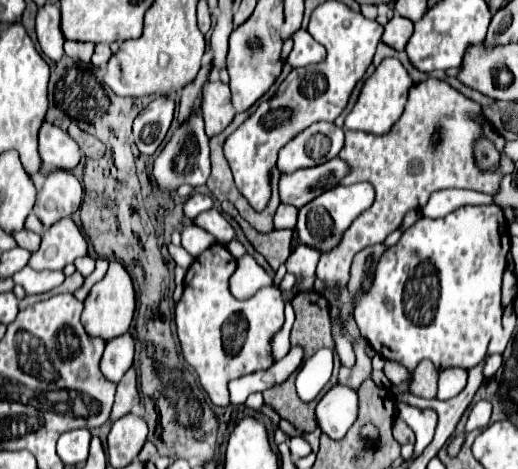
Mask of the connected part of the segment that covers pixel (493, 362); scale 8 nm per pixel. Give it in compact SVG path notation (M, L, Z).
M490 355L488 359L486 359L486 367L484 367L484 377L486 379L490 379L496 371L498 371L498 367L502 365L502 355Z

